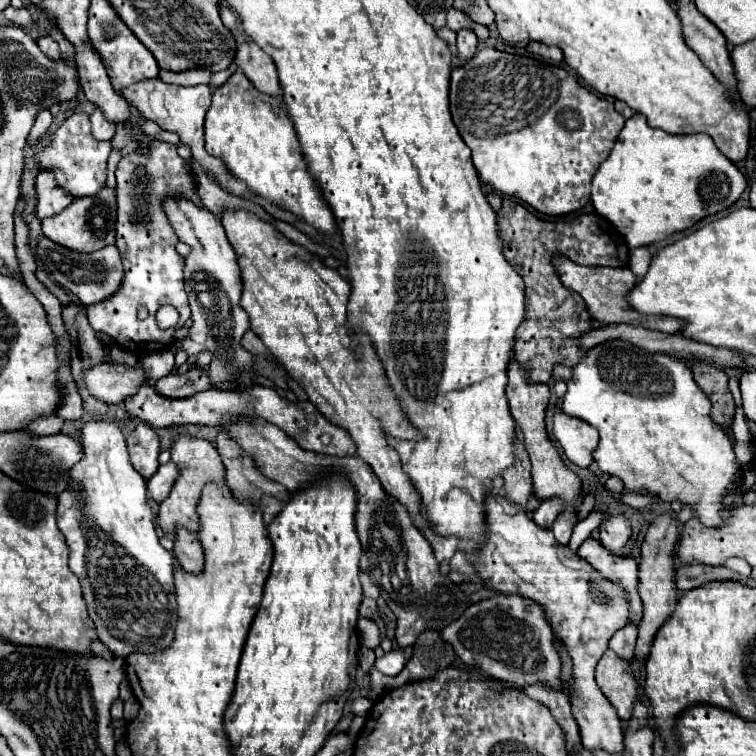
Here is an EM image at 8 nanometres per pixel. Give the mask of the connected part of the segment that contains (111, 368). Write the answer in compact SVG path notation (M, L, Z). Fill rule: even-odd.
M140 360L136 366L122 366L118 362L100 364L96 368L90 368L84 374L86 388L100 400L108 404L122 404L130 396L136 394L138 386L148 380Z

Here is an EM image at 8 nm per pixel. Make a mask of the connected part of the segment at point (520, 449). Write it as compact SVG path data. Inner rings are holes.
M516 426L516 438L512 438L514 444L514 464L504 470L504 494L508 500L520 504L526 510L526 502L532 494L532 474L530 474L530 460L524 450L524 434Z

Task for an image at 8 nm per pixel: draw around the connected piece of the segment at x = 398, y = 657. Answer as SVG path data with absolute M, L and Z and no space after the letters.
M400 648L390 650L388 654L384 654L382 658L376 660L376 668L378 668L382 674L386 674L386 676L396 676L396 674L400 674L402 668L404 668L404 664L406 664L406 658L404 658L404 652L402 652Z

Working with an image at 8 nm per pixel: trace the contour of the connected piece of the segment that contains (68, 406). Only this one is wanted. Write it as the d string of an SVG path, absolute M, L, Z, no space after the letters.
M66 366L60 370L60 384L64 388L64 404L58 408L56 414L64 420L78 420L83 413L83 401Z

